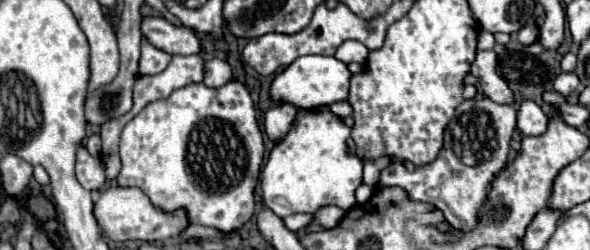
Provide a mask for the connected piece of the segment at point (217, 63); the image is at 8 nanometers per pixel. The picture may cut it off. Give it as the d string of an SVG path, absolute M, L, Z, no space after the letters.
M211 58L205 62L205 84L209 88L219 88L231 80L231 66L221 58Z

